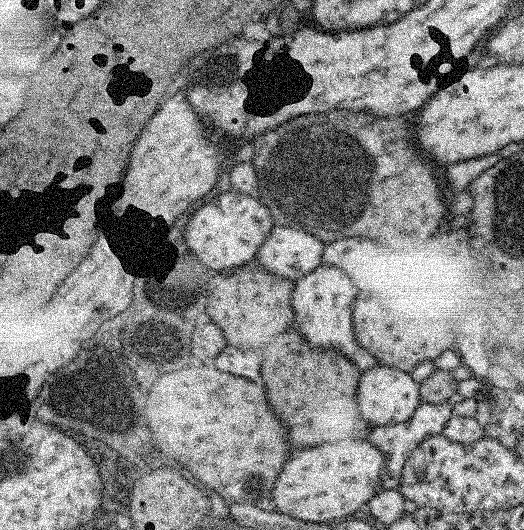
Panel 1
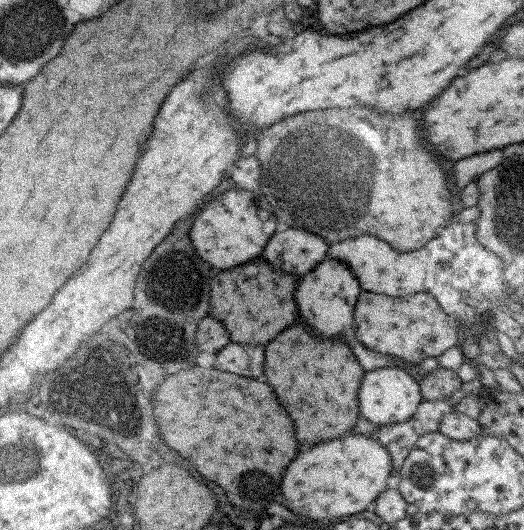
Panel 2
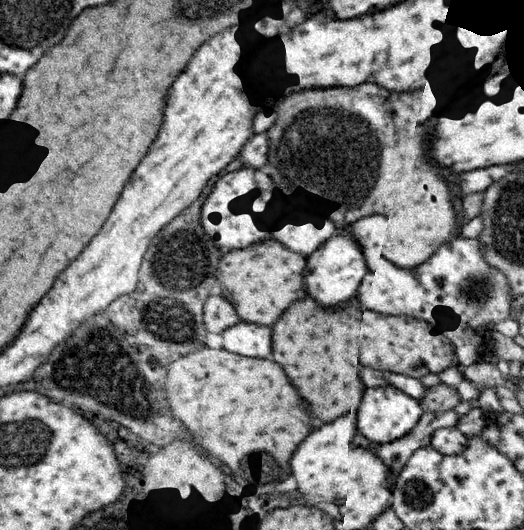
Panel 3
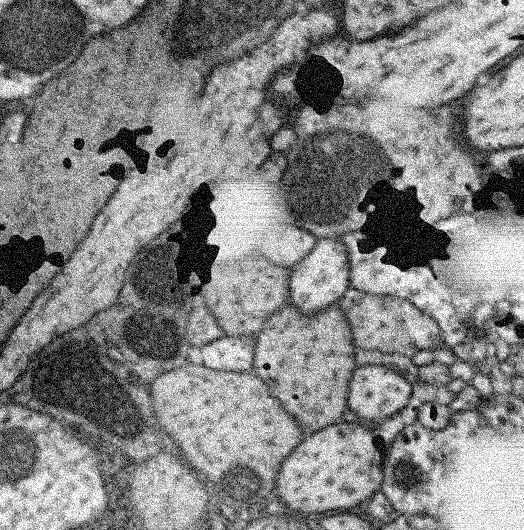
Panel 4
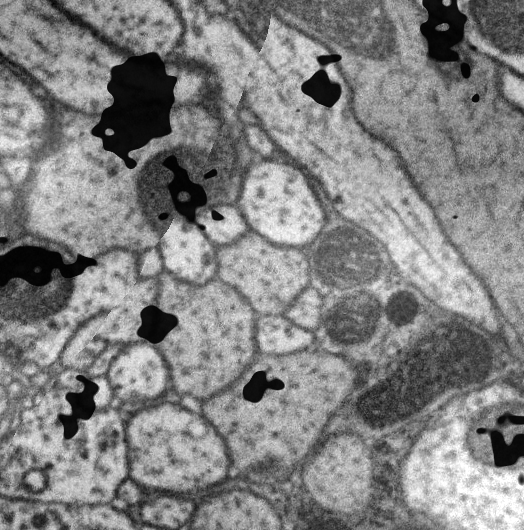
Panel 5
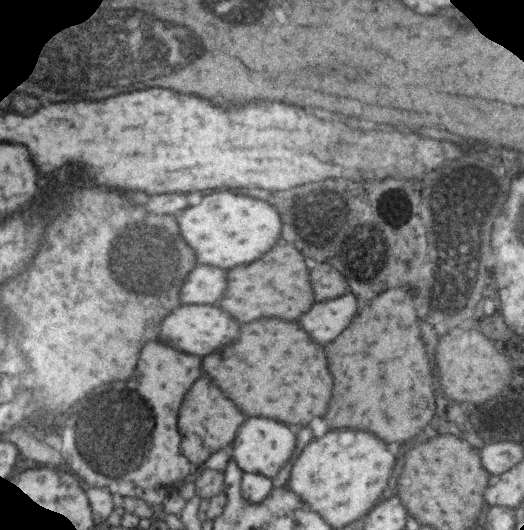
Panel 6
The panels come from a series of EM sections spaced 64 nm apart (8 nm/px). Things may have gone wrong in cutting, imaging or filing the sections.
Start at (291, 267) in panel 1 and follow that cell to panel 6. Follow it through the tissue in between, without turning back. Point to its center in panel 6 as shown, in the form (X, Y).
(206, 286)

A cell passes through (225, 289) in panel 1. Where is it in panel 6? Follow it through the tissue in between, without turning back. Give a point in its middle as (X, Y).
(276, 285)

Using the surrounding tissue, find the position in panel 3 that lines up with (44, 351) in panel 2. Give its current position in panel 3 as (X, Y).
(48, 333)

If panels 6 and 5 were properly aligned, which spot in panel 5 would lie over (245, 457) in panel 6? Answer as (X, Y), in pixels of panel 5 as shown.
(117, 365)

